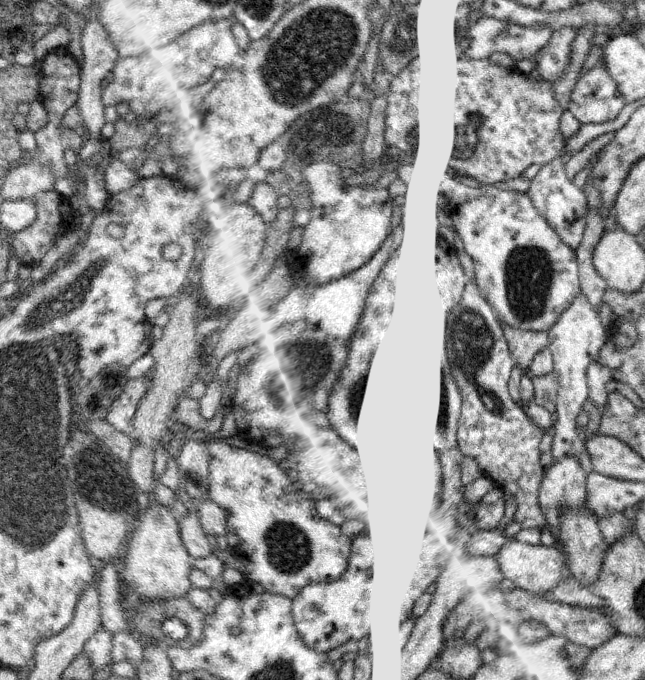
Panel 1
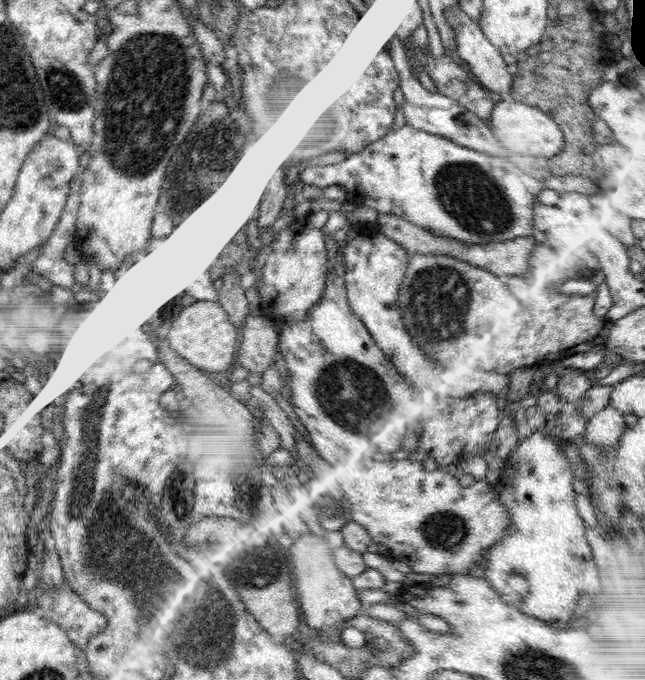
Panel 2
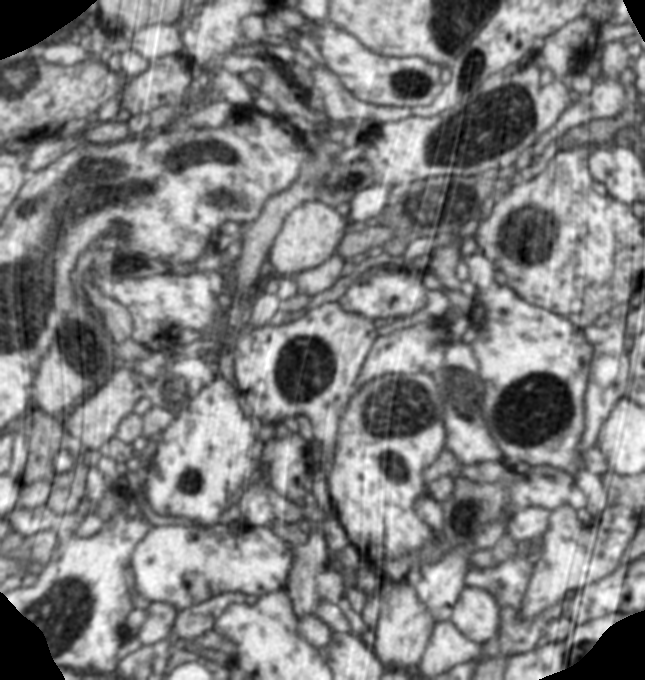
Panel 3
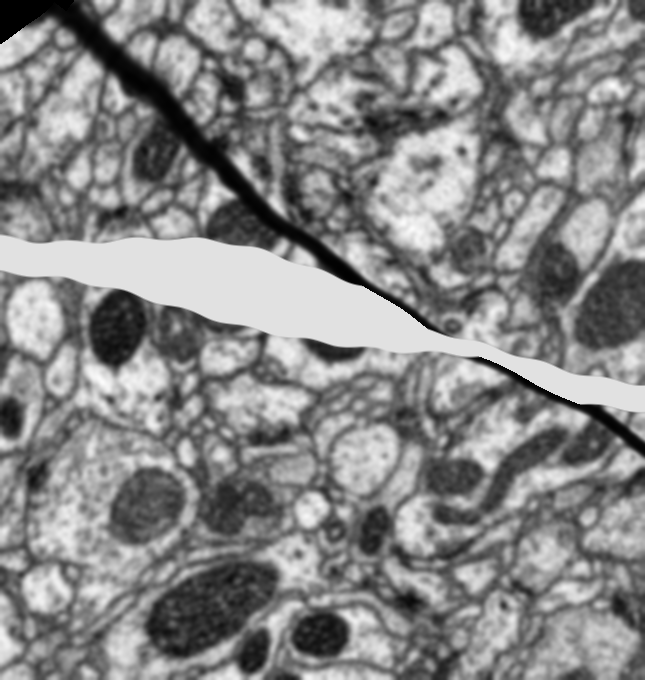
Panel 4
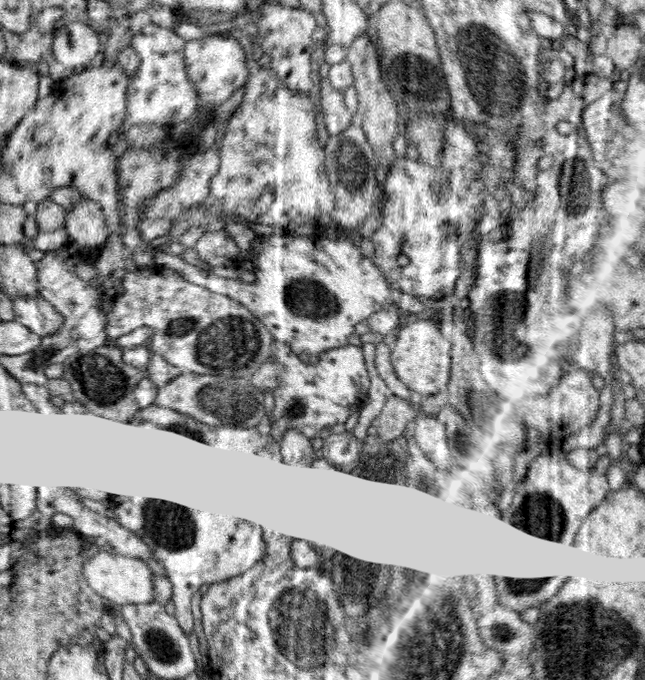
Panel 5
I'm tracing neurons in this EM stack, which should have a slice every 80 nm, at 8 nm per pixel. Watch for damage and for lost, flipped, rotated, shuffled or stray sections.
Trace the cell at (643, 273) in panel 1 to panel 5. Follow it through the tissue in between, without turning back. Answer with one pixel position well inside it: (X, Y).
(120, 579)

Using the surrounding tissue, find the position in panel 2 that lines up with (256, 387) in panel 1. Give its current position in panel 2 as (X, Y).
(319, 414)

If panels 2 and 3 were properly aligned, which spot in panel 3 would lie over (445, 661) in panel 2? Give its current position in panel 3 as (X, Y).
(62, 534)

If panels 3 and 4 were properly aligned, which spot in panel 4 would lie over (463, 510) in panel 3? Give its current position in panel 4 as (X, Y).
(168, 152)

